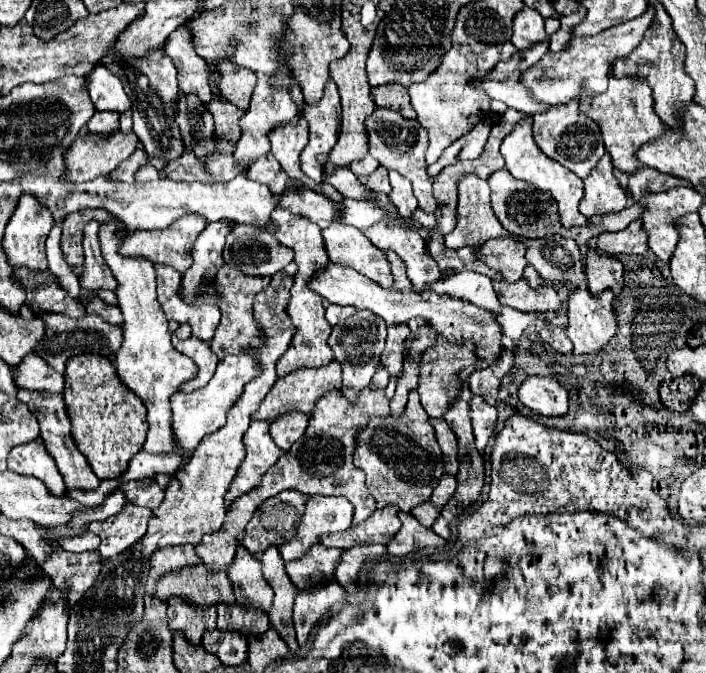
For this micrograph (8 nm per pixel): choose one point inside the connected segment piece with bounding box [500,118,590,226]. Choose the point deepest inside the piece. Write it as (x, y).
(524, 161)

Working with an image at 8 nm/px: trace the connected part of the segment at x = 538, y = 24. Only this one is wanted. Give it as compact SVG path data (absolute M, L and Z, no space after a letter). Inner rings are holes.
M522 8L514 16L514 34L512 34L512 44L518 50L528 50L548 38L544 30L544 18L534 12L532 8Z

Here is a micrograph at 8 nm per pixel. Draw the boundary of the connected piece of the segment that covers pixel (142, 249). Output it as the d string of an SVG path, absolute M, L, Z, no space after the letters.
M184 216L182 220L176 220L174 224L170 224L170 228L164 228L164 230L132 232L118 252L120 256L126 256L126 258L144 258L144 260L150 260L154 266L164 264L178 272L186 272L192 264L192 256L190 256L192 246L204 228L206 228L206 220L200 220L200 216Z

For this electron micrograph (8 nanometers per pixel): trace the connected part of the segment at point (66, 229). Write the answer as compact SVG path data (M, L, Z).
M82 210L66 216L62 226L62 252L70 266L76 266L76 254L82 254L82 238L84 238L84 226L90 220L98 220L100 224L110 222L112 214L106 210Z

